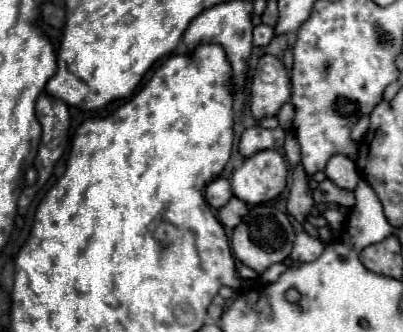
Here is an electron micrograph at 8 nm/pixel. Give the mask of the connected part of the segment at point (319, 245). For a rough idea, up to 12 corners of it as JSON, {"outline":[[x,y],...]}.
{"outline":[[307,234],[295,236],[291,260],[313,262],[325,244]]}

